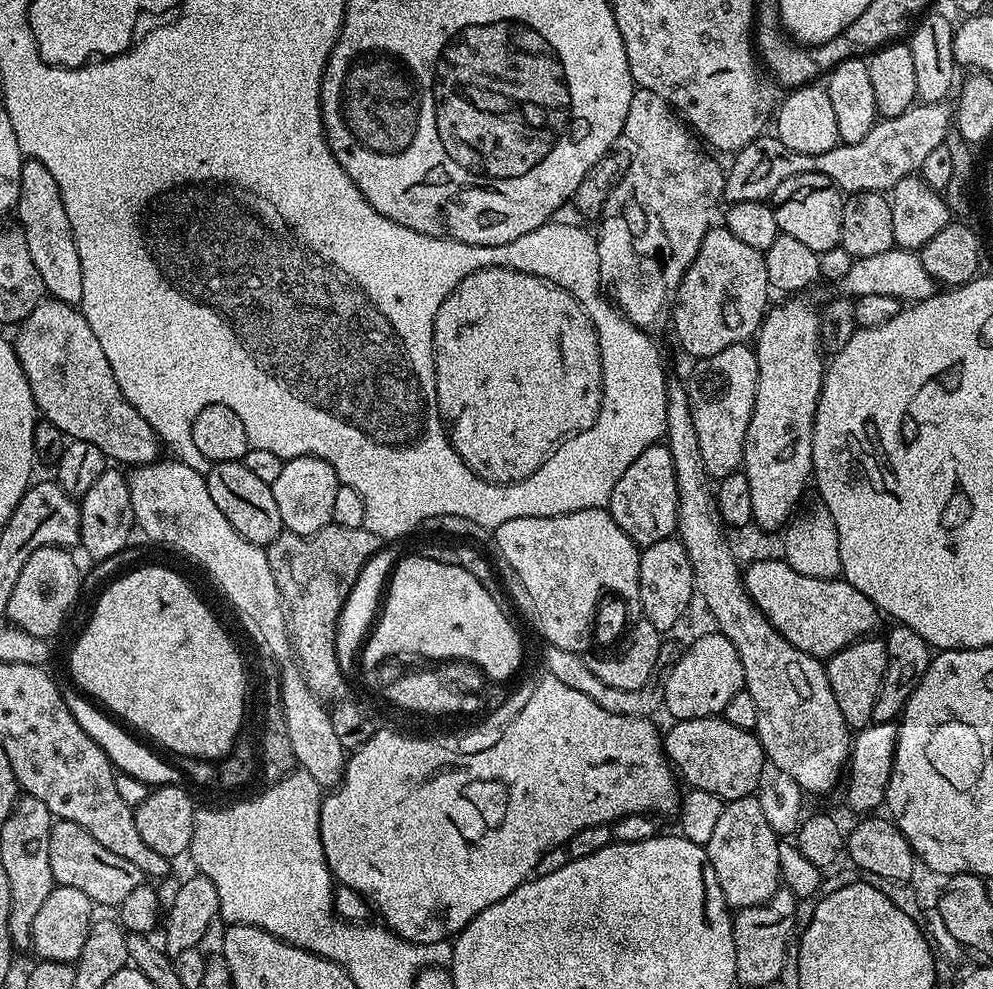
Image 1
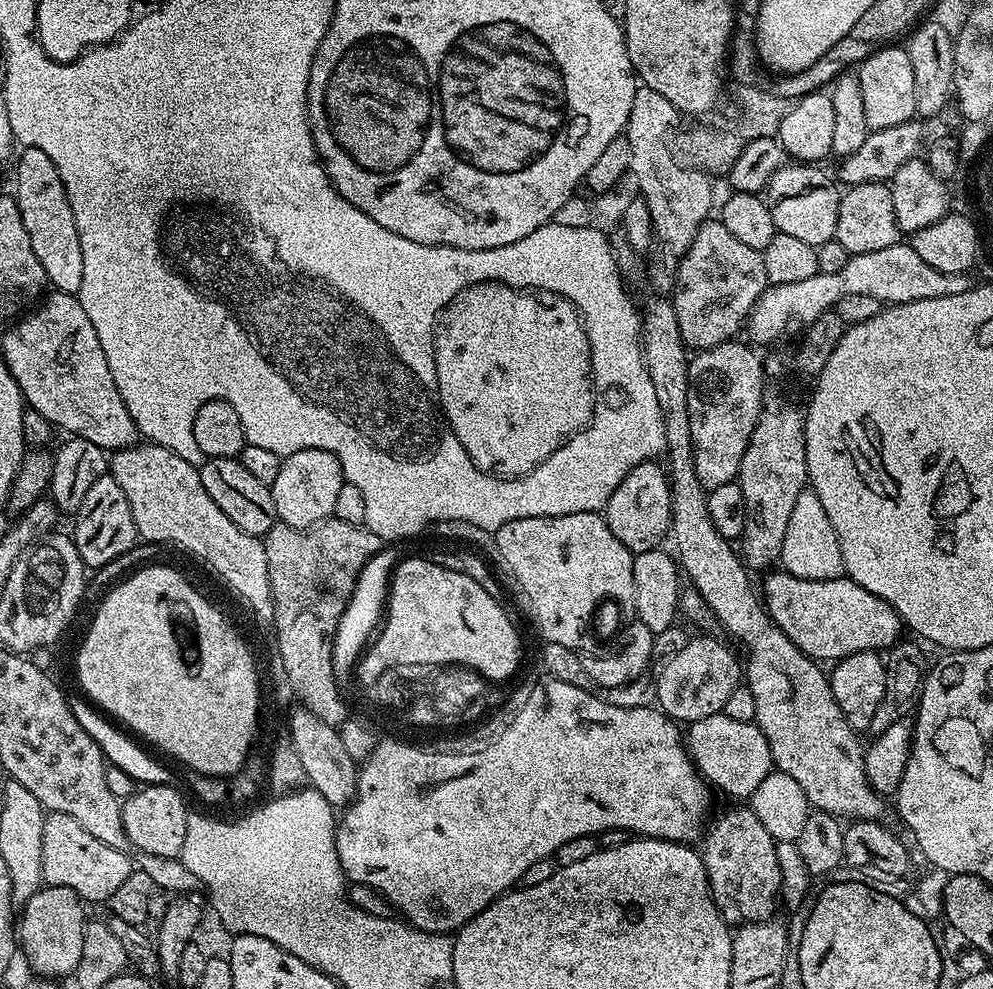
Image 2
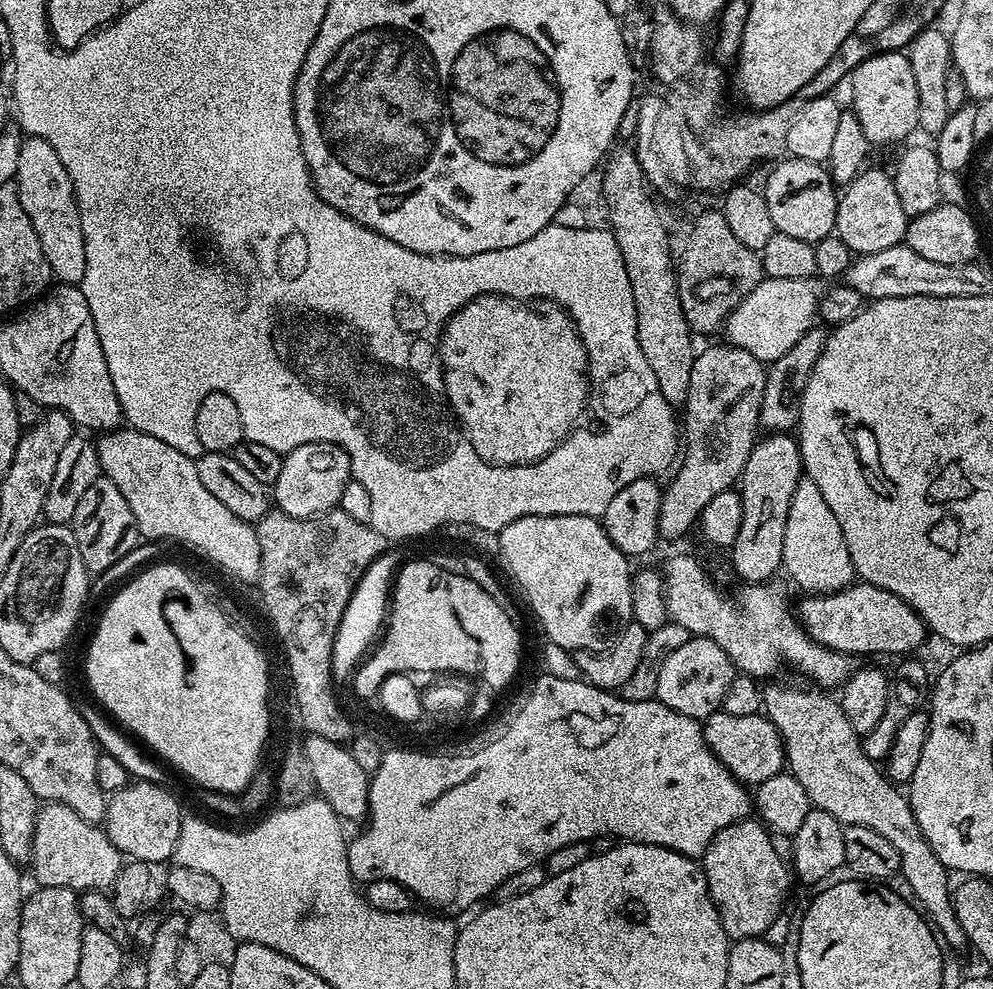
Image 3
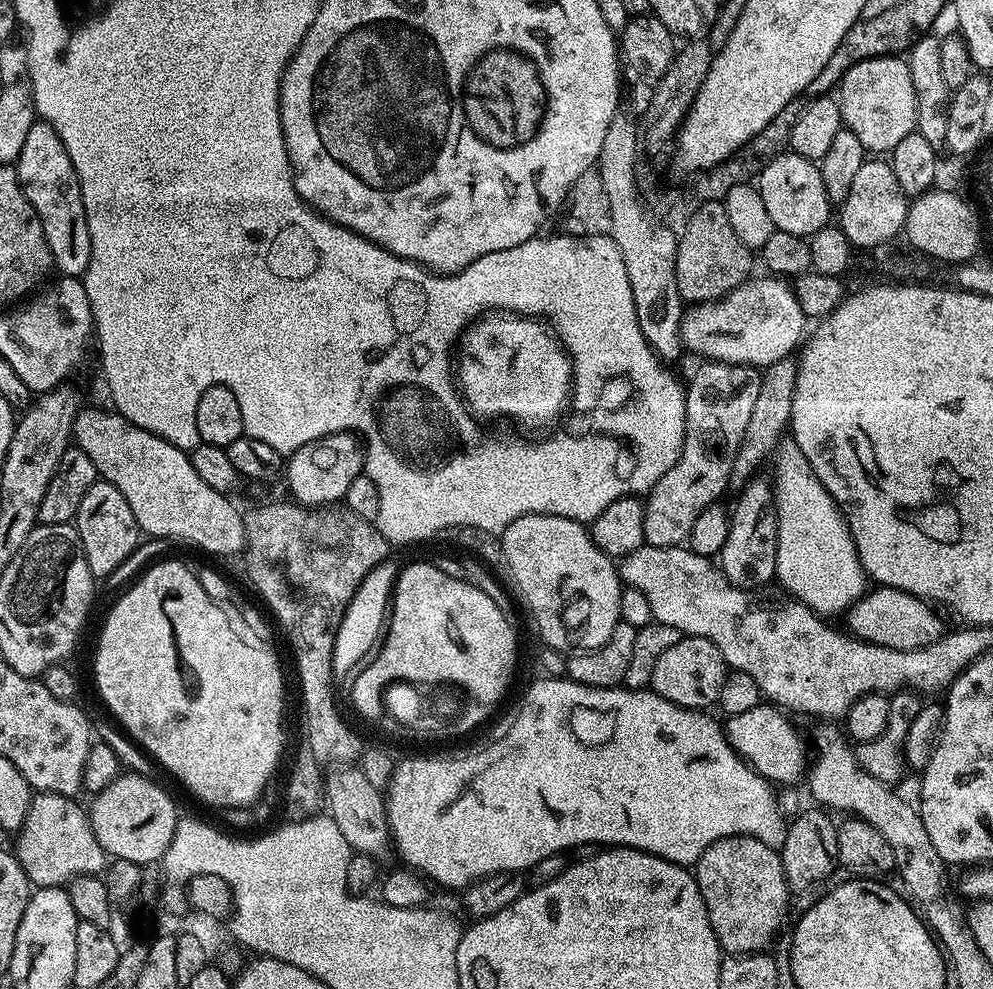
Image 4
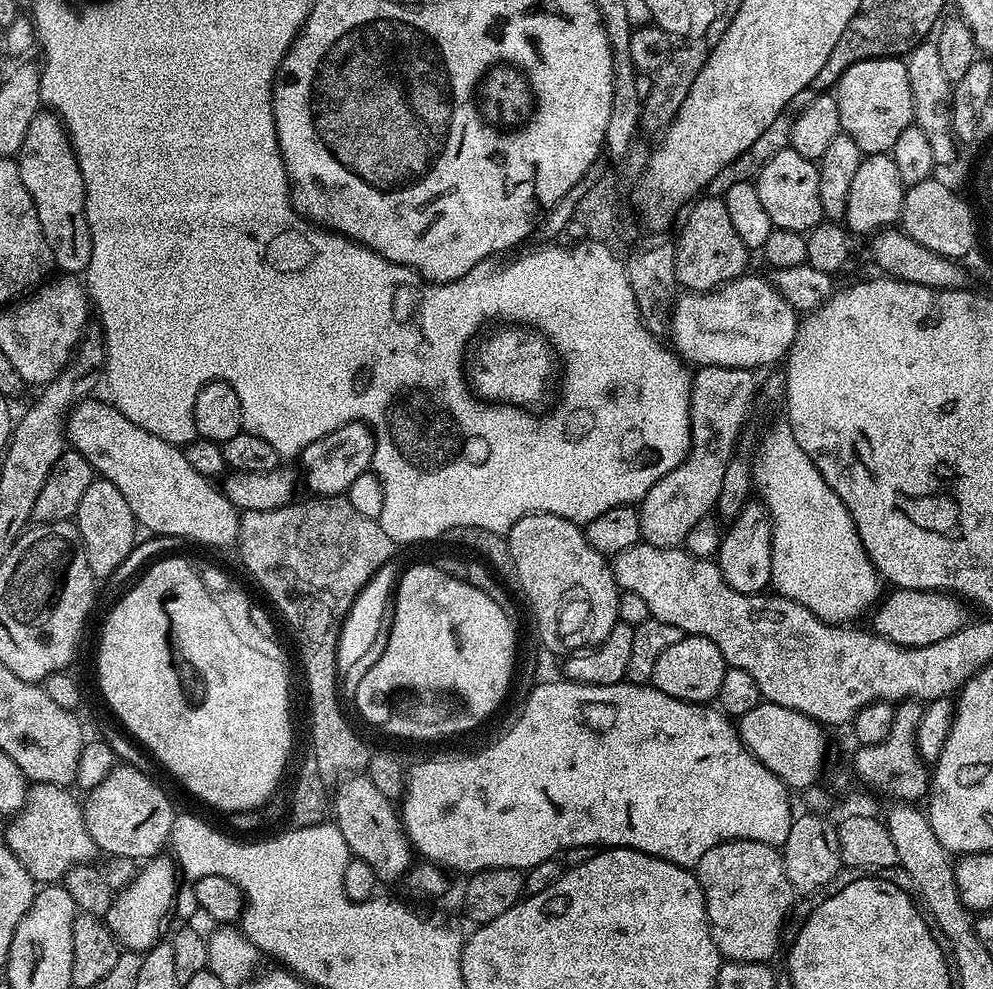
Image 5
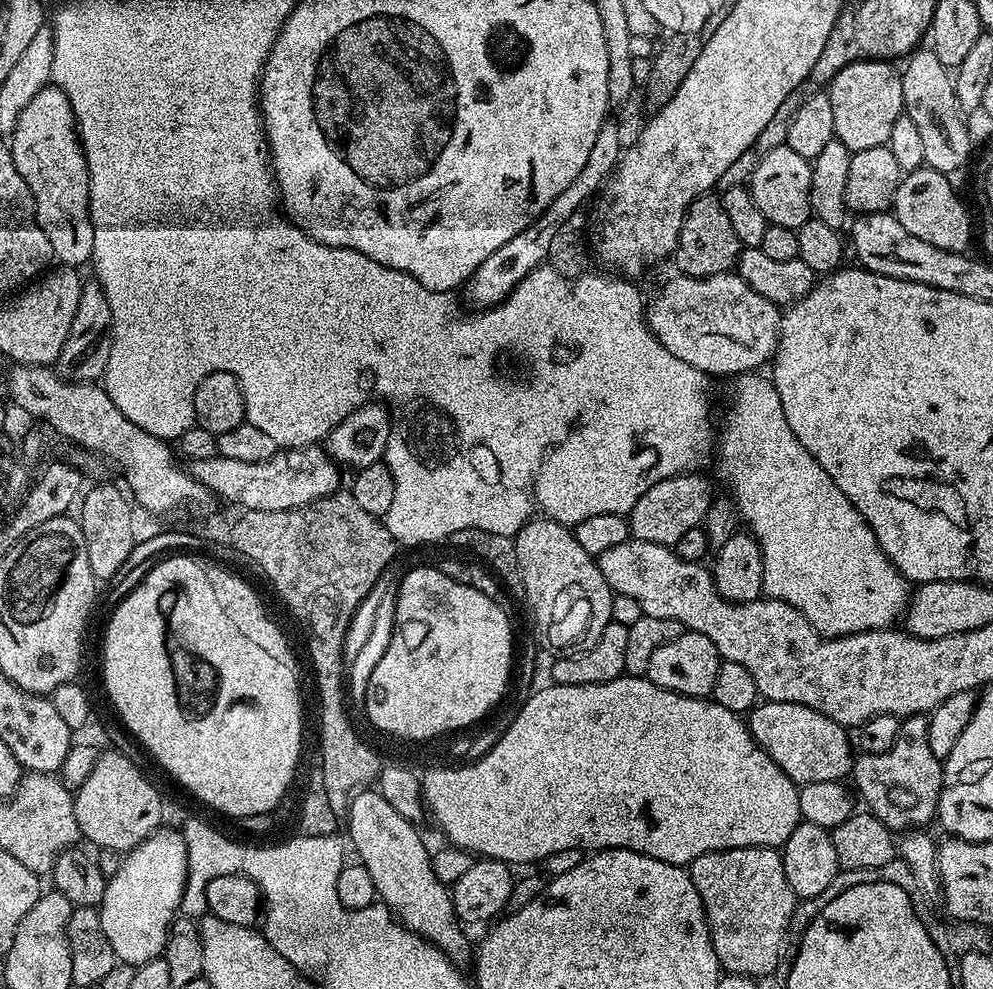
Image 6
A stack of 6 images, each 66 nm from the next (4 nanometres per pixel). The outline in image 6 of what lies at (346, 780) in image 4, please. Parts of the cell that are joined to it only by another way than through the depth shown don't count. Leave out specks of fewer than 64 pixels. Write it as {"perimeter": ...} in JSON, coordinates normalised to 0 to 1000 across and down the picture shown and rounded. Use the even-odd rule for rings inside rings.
{"perimeter":[[[381,799],[371,800],[360,800],[353,806],[348,822],[349,848],[352,853],[354,848],[378,905],[383,905],[384,912],[407,937],[444,959],[460,976],[466,977],[470,971],[472,974],[473,959],[471,963],[471,946],[467,943],[470,941],[459,929],[454,901],[437,884],[435,866],[419,838],[422,836],[405,827]]]}

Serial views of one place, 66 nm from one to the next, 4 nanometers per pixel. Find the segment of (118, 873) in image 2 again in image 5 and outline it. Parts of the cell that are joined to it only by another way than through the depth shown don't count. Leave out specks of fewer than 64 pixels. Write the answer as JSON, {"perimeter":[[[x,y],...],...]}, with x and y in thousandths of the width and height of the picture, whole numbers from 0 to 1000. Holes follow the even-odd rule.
{"perimeter":[[[32,793],[28,798],[28,810],[24,812],[24,817],[19,821],[17,825],[11,826],[7,830],[8,838],[4,841],[3,852],[9,857],[13,863],[18,868],[18,872],[22,872],[22,876],[26,876],[26,884],[30,884],[30,888],[36,890],[37,895],[47,896],[49,894],[54,894],[60,891],[63,891],[64,887],[67,886],[68,882],[80,874],[88,874],[94,869],[93,865],[98,865],[99,858],[97,853],[91,847],[91,843],[87,839],[87,831],[85,830],[85,818],[83,816],[82,810],[79,808],[76,809],[72,805],[72,800],[68,797],[59,797],[53,793]]]}

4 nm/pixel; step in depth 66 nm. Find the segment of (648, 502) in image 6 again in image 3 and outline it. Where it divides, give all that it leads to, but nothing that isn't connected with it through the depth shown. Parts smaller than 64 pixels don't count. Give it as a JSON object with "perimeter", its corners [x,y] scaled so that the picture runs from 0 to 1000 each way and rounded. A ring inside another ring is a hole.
{"perimeter":[[[725,346],[722,352],[713,352],[698,363],[695,394],[687,414],[687,441],[693,444],[693,450],[688,450],[685,474],[665,504],[663,536],[668,545],[681,546],[696,534],[698,537],[707,512],[744,486],[751,463],[755,463],[755,455],[763,444],[770,390],[770,365],[732,346]]]}

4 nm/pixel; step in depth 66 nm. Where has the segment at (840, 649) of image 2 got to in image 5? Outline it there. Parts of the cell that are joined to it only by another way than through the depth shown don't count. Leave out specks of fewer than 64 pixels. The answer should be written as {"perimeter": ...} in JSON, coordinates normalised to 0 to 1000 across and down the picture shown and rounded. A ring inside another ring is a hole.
{"perimeter":[[[902,595],[893,603],[894,600],[877,620],[876,635],[881,642],[900,649],[905,655],[927,655],[949,649],[949,645],[957,645],[957,641],[969,637],[977,627],[972,610],[959,601]]]}

